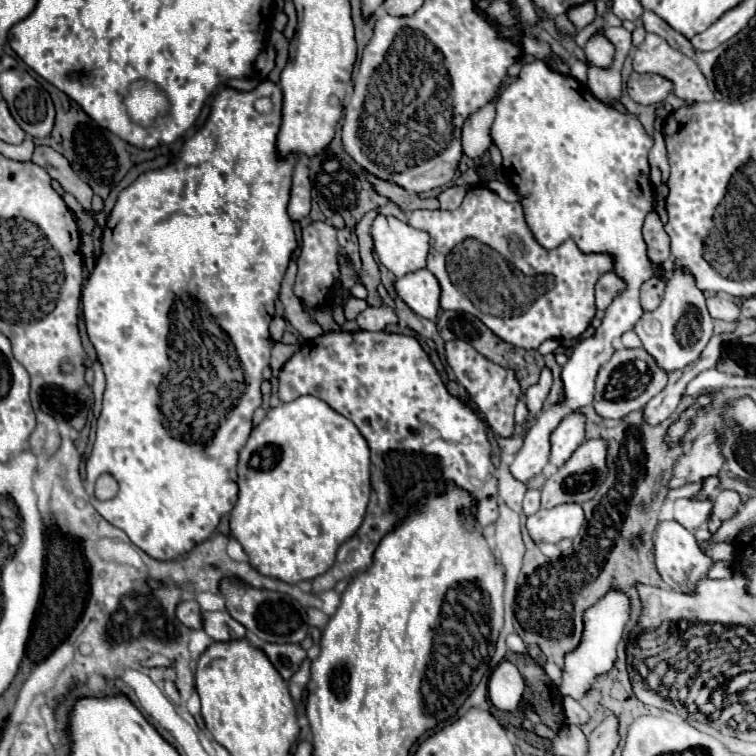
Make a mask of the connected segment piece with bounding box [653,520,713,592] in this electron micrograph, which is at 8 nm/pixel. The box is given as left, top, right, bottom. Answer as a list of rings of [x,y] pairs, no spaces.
[[[675,520],[659,522],[653,536],[653,554],[659,576],[667,586],[679,592],[689,592],[687,572],[693,566],[711,566],[709,556],[699,548],[693,532],[685,530]]]

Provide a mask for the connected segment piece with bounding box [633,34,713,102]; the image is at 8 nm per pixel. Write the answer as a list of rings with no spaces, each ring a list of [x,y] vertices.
[[[647,34],[643,44],[635,48],[633,52],[633,70],[635,72],[651,72],[651,74],[661,74],[661,76],[667,76],[669,80],[673,80],[675,84],[675,94],[683,100],[695,100],[695,102],[711,102],[713,100],[713,94],[705,82],[705,76],[699,72],[697,64],[687,58],[685,54],[673,50],[661,36],[657,34]]]

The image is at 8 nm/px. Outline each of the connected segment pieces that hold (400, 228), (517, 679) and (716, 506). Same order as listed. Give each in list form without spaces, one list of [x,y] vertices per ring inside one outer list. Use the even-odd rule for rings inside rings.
[[[377,216],[373,226],[371,226],[371,234],[373,234],[373,240],[375,240],[375,254],[379,256],[381,264],[385,264],[397,278],[425,268],[425,260],[427,260],[427,254],[429,254],[427,232],[415,230],[409,224],[397,220],[393,216]]]
[[[503,660],[489,678],[489,698],[499,710],[513,712],[523,698],[523,678],[519,670]]]
[[[721,490],[721,492],[717,492],[715,498],[713,498],[713,510],[711,510],[709,520],[707,520],[709,532],[717,532],[719,526],[725,520],[729,520],[731,516],[737,514],[739,506],[741,506],[741,498],[739,498],[737,492],[733,492],[733,490]]]

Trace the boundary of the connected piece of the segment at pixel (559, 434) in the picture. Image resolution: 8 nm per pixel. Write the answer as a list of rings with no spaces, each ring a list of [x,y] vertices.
[[[575,412],[575,414],[565,416],[549,436],[549,442],[551,442],[549,462],[551,462],[551,466],[555,466],[555,468],[563,466],[571,458],[571,454],[583,444],[583,440],[585,440],[583,414]]]

